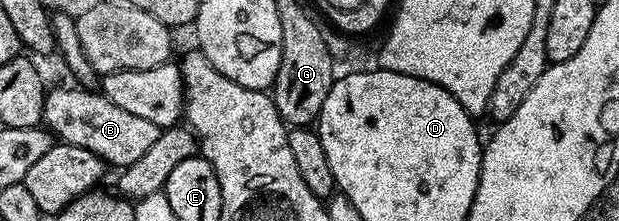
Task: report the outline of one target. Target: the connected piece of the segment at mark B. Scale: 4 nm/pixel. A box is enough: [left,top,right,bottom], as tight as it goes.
[42,87,162,170]

